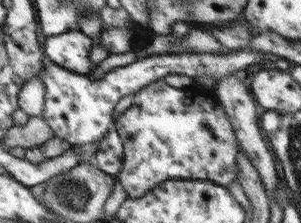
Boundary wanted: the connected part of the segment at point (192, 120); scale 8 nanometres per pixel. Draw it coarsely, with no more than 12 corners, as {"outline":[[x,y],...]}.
{"outline":[[164,80],[115,121],[128,198],[166,180],[229,186],[242,147],[226,109]]}

